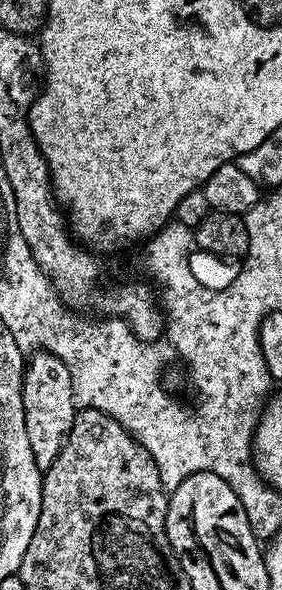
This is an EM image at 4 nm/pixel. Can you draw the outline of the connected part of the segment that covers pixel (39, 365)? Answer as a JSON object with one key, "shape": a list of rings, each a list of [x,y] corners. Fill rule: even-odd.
{"shape":[[[36,352],[27,359],[22,384],[22,408],[26,420],[26,436],[30,439],[30,452],[34,452],[34,464],[38,464],[41,472],[49,470],[68,441],[68,433],[78,409],[72,391],[70,368],[58,360],[58,356]]]}

